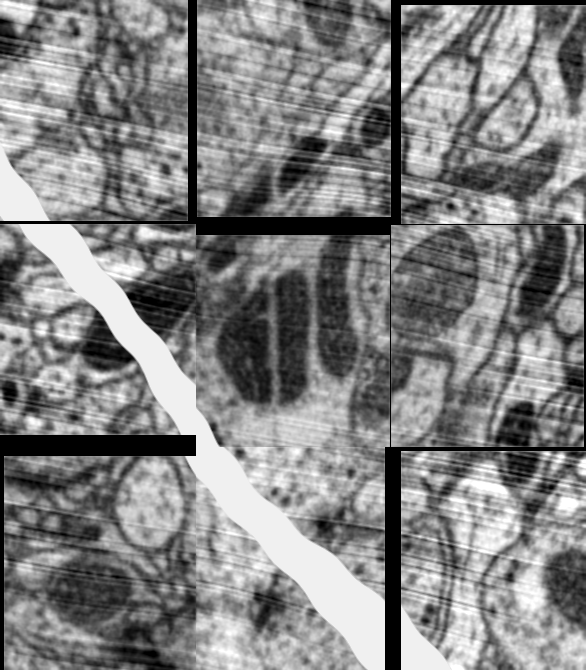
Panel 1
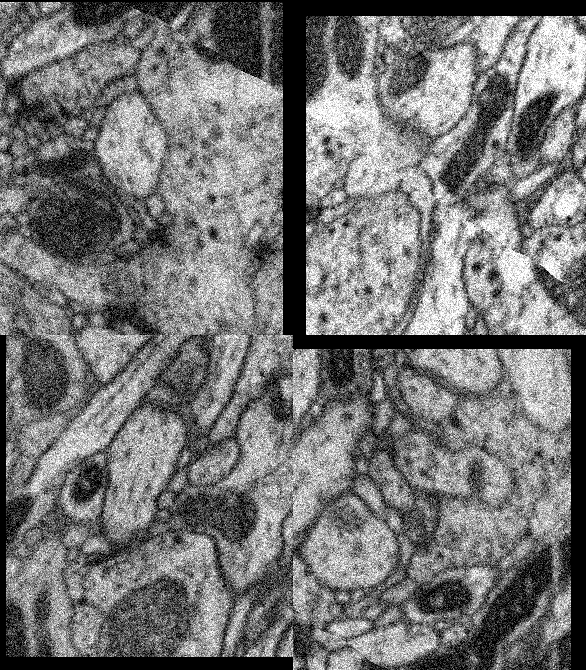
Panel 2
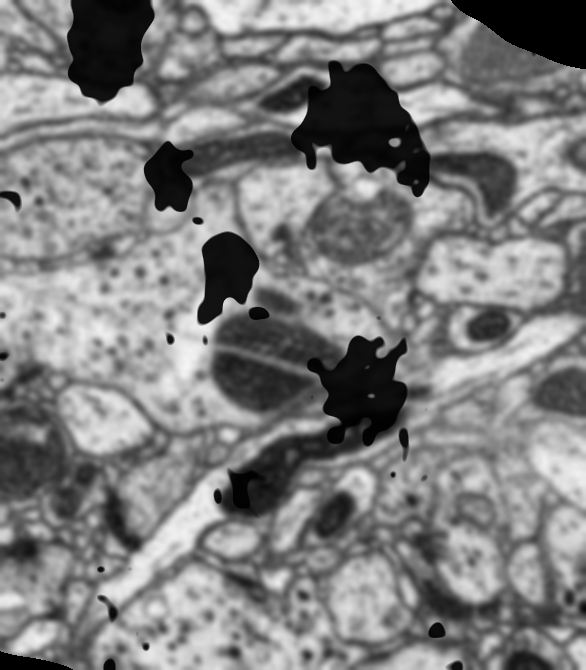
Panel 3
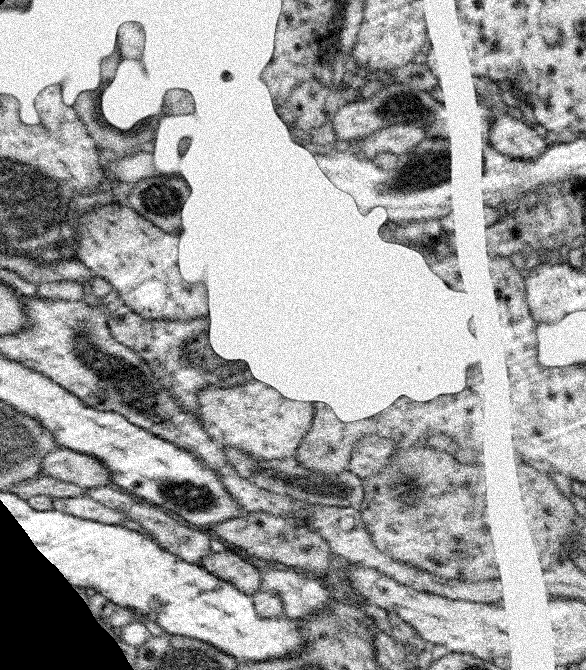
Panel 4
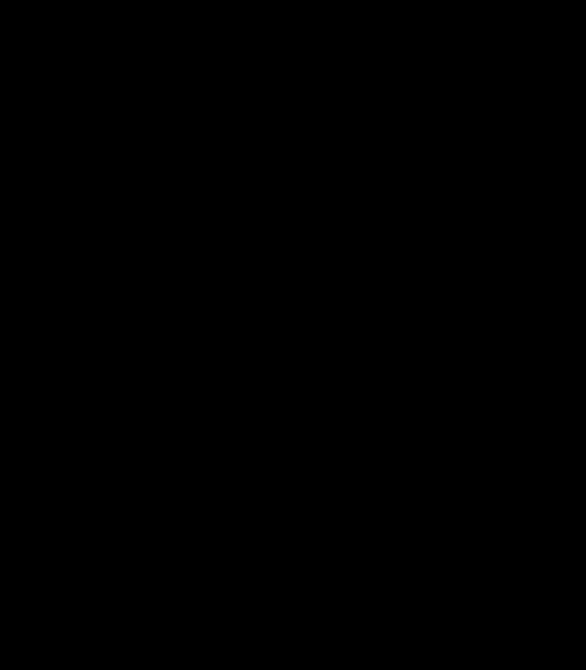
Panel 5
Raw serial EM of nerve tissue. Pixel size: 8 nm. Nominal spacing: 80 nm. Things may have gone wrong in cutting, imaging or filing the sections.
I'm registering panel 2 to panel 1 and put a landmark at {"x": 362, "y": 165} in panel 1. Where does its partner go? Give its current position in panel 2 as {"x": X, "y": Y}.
{"x": 72, "y": 518}

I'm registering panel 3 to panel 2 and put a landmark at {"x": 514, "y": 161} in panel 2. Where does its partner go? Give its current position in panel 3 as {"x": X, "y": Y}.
{"x": 219, "y": 110}

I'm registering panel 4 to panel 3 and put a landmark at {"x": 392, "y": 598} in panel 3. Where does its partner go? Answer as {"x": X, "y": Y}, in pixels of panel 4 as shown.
{"x": 370, "y": 11}

